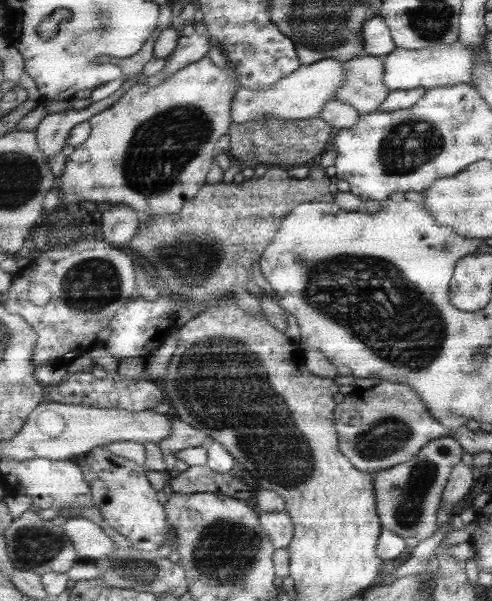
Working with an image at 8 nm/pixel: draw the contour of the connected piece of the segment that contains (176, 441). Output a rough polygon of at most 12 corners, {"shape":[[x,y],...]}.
{"shape":[[172,415],[172,435],[158,443],[174,469],[178,451],[196,449],[210,437]]}

